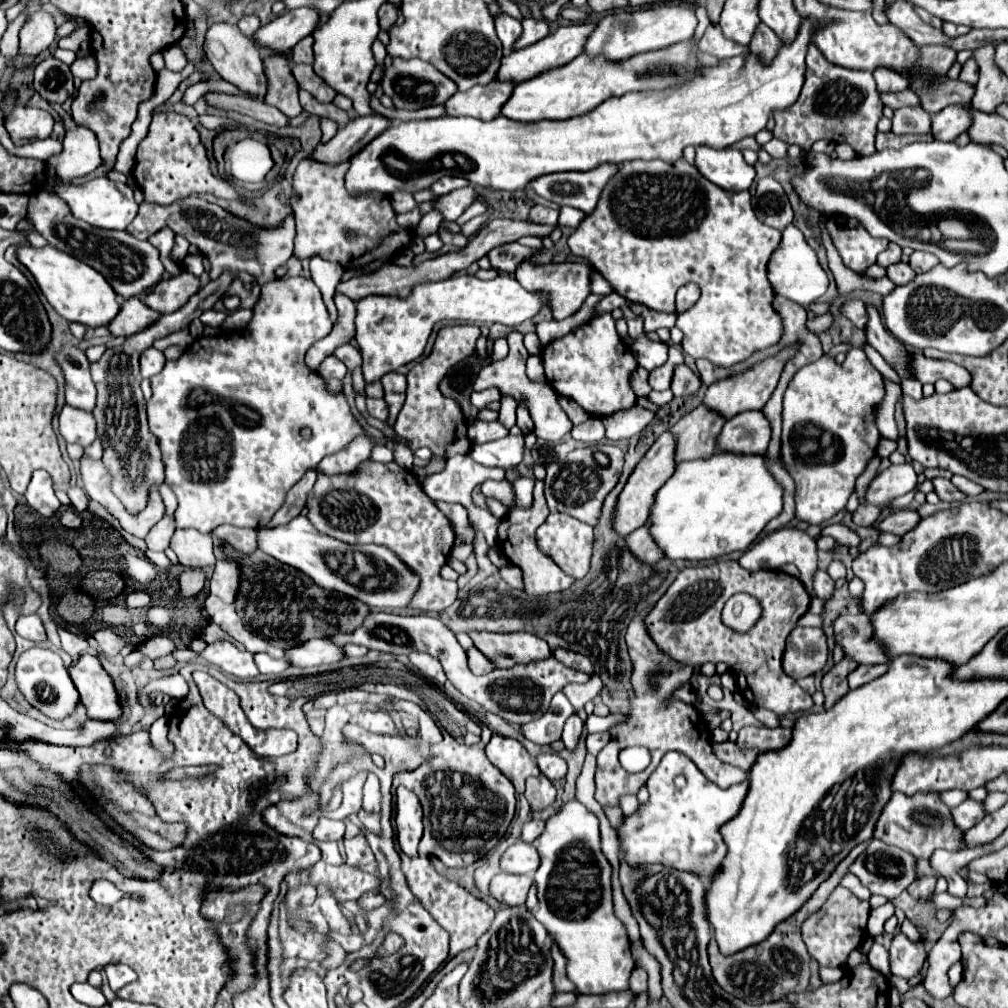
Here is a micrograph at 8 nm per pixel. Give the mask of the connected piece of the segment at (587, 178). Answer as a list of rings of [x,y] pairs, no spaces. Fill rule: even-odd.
[[[603,164],[595,170],[583,172],[559,172],[545,174],[543,178],[535,178],[531,188],[545,200],[551,200],[559,206],[571,206],[581,212],[591,212],[597,206],[597,198],[607,184],[607,180],[615,174],[615,164]]]

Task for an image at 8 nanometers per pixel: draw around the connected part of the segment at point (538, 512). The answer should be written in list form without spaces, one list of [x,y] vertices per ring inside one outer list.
[[[535,480],[535,490],[533,490],[533,504],[531,508],[513,508],[509,510],[499,526],[499,538],[497,538],[497,546],[505,552],[505,556],[509,558],[511,564],[519,566],[525,574],[525,592],[533,594],[533,596],[545,596],[545,594],[555,594],[555,592],[563,592],[569,590],[575,584],[575,578],[565,574],[545,552],[539,550],[537,540],[535,540],[535,530],[545,522],[545,518],[549,516],[549,508],[543,496],[543,482]]]

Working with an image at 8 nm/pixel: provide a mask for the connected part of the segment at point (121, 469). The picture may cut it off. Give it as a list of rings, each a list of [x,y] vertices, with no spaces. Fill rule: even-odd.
[[[223,272],[217,280],[209,282],[199,290],[197,296],[191,296],[189,302],[179,308],[177,312],[159,316],[157,322],[153,322],[149,328],[145,328],[139,334],[133,334],[127,338],[123,346],[107,348],[105,354],[91,364],[91,376],[97,388],[97,406],[93,408],[93,416],[97,420],[97,434],[103,438],[103,462],[113,474],[113,490],[117,498],[131,510],[133,514],[143,510],[147,504],[147,490],[155,482],[163,482],[163,462],[161,462],[161,450],[155,440],[155,436],[147,428],[147,414],[145,414],[145,398],[139,388],[141,374],[139,374],[139,354],[153,344],[153,340],[163,338],[171,332],[177,332],[185,326],[189,326],[191,320],[199,318],[201,312],[215,306],[219,298],[223,298],[233,284],[235,274]]]

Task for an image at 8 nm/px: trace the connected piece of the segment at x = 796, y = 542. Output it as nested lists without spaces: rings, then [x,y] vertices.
[[[785,526],[785,528],[779,528],[771,534],[767,534],[765,538],[761,538],[759,542],[755,542],[739,560],[739,564],[743,564],[743,568],[747,570],[763,570],[765,566],[771,568],[771,570],[777,570],[779,566],[785,566],[785,564],[795,564],[799,570],[801,570],[801,582],[805,585],[805,589],[810,594],[811,599],[815,598],[813,589],[813,574],[817,570],[817,544],[815,540],[799,530],[799,528],[793,528],[793,526]]]

